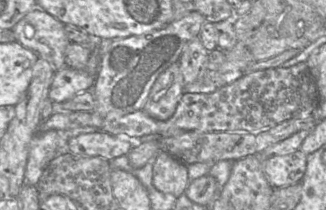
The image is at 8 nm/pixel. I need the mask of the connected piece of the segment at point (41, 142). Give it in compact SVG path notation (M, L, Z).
M63 131L37 133L33 138L25 169L25 185L36 186L44 169L57 155L68 152L69 135Z

